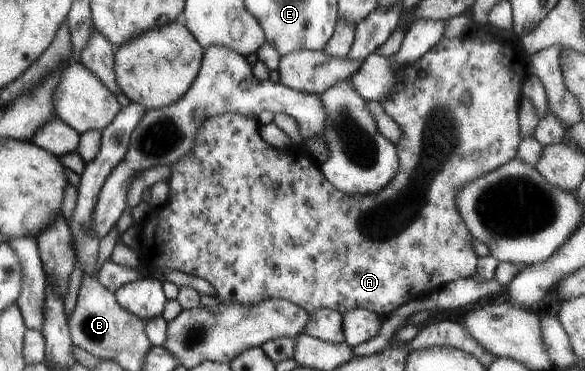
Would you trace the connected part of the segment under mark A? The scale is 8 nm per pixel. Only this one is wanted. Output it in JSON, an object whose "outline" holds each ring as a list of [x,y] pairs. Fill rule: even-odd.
{"outline":[[[479,31],[465,36],[455,38],[442,38],[433,48],[427,52],[417,62],[405,64],[405,68],[399,72],[397,86],[385,100],[381,100],[381,106],[385,112],[401,128],[401,140],[397,140],[397,152],[399,155],[399,168],[393,180],[371,194],[357,196],[347,194],[334,188],[333,184],[325,178],[323,172],[318,168],[316,162],[309,153],[291,147],[280,149],[271,146],[263,140],[260,132],[260,122],[253,116],[245,116],[239,112],[226,112],[217,116],[211,116],[205,120],[205,124],[197,130],[197,140],[193,140],[193,148],[189,154],[185,154],[181,160],[178,160],[173,166],[170,166],[171,176],[167,181],[169,186],[169,196],[163,206],[152,209],[149,217],[142,220],[140,242],[142,249],[139,251],[141,263],[146,267],[150,275],[153,270],[158,271],[158,276],[162,277],[169,271],[183,272],[197,278],[206,280],[217,290],[217,299],[225,304],[243,304],[243,306],[253,306],[261,304],[261,300],[269,298],[279,300],[289,300],[309,313],[326,308],[336,310],[344,315],[353,308],[365,307],[386,318],[394,310],[411,302],[411,300],[423,299],[430,296],[433,292],[439,291],[445,284],[453,282],[460,278],[474,277],[478,256],[473,250],[473,237],[464,225],[461,214],[457,212],[457,192],[465,184],[471,184],[492,170],[507,164],[516,157],[518,146],[521,142],[520,124],[519,124],[519,107],[523,98],[521,88],[528,76],[527,59],[528,56],[523,53],[518,42],[509,44],[508,41],[502,40],[481,40]],[[468,94],[470,101],[463,102],[463,96]]]}

